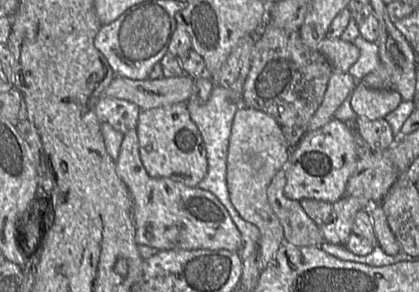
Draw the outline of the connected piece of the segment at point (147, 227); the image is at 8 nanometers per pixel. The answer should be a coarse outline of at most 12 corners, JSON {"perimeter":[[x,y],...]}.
{"perimeter":[[136,130],[116,172],[136,241],[159,251],[238,251],[214,194],[148,175]]}

